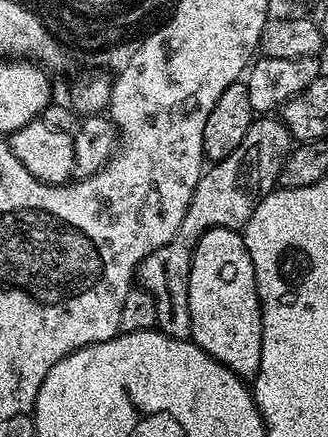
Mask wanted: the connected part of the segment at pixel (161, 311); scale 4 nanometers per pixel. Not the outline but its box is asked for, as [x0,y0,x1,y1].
[137,117,292,339]

